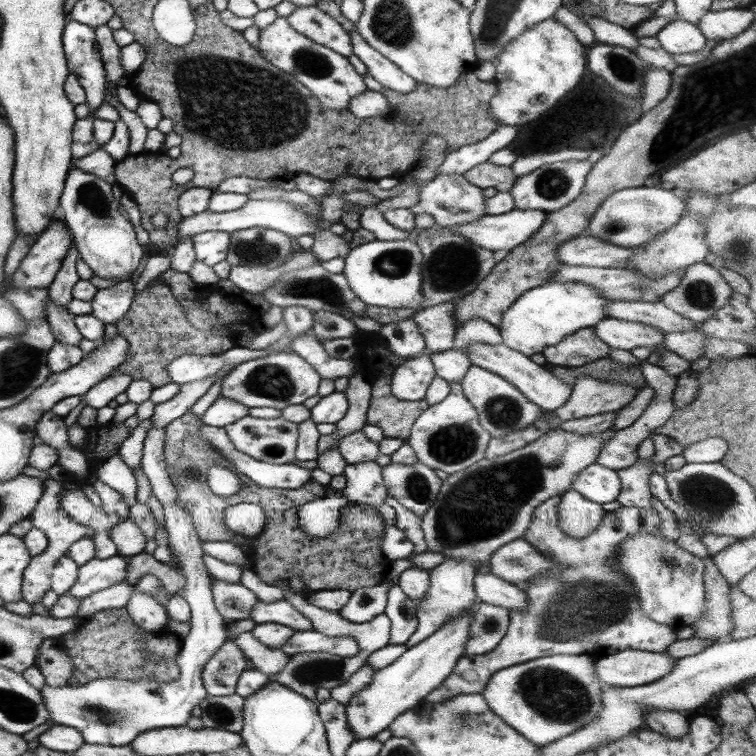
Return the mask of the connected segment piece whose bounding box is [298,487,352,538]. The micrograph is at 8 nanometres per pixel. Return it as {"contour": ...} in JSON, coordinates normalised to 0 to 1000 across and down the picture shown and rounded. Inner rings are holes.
{"contour":[[[437,644],[437,652],[429,659],[415,660],[394,671],[397,701],[415,712],[429,712],[442,704],[448,690],[450,675],[466,668],[455,649]]]}

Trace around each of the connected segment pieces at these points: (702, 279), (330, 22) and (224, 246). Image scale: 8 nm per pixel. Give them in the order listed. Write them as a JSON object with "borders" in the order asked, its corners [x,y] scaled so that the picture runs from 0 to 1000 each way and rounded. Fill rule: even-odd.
{"borders":[[[[925,347],[923,349],[914,349],[907,353],[902,373],[896,377],[896,381],[881,386],[874,394],[874,398],[884,406],[915,423],[919,427],[927,429],[931,425],[939,422],[942,417],[960,405],[970,384],[966,376],[952,364],[952,358],[948,353],[938,351],[934,347]]],[[[418,7],[392,9],[378,25],[392,42],[407,49],[413,56],[431,61],[458,77],[466,74],[462,42]]],[[[267,307],[255,313],[257,329],[262,345],[282,353],[299,344],[304,327],[304,308]]]]}

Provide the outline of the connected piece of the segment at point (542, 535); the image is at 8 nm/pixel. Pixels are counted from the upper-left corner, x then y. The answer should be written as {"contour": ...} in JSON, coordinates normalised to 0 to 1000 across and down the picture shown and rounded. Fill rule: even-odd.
{"contour":[[[735,653],[706,673],[704,692],[701,692],[692,712],[712,726],[714,731],[728,737],[733,745],[749,747],[746,755],[741,761],[708,765],[708,767],[694,772],[690,778],[697,786],[700,804],[694,810],[675,808],[672,836],[656,854],[656,858],[640,866],[608,870],[590,899],[560,926],[569,930],[582,930],[582,927],[590,927],[595,922],[608,919],[608,917],[638,917],[648,896],[661,885],[722,868],[775,865],[790,874],[825,860],[880,864],[884,854],[897,847],[893,839],[894,832],[878,825],[869,825],[852,813],[845,802],[841,780],[828,763],[815,755],[812,746],[810,746],[810,737],[817,731],[817,721],[831,710],[839,710],[844,705],[870,706],[868,700],[873,692],[873,680],[862,669],[860,672],[821,669],[811,677],[800,677],[791,698],[786,704],[780,704],[778,709],[765,714],[765,712],[751,709],[738,693],[738,665],[741,665],[743,655]]]}

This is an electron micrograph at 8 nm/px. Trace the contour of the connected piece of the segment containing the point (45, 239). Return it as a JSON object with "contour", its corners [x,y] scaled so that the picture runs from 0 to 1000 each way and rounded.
{"contour":[[[73,290],[56,308],[16,365],[19,381],[63,381],[74,368],[93,323],[98,323],[87,294]]]}

